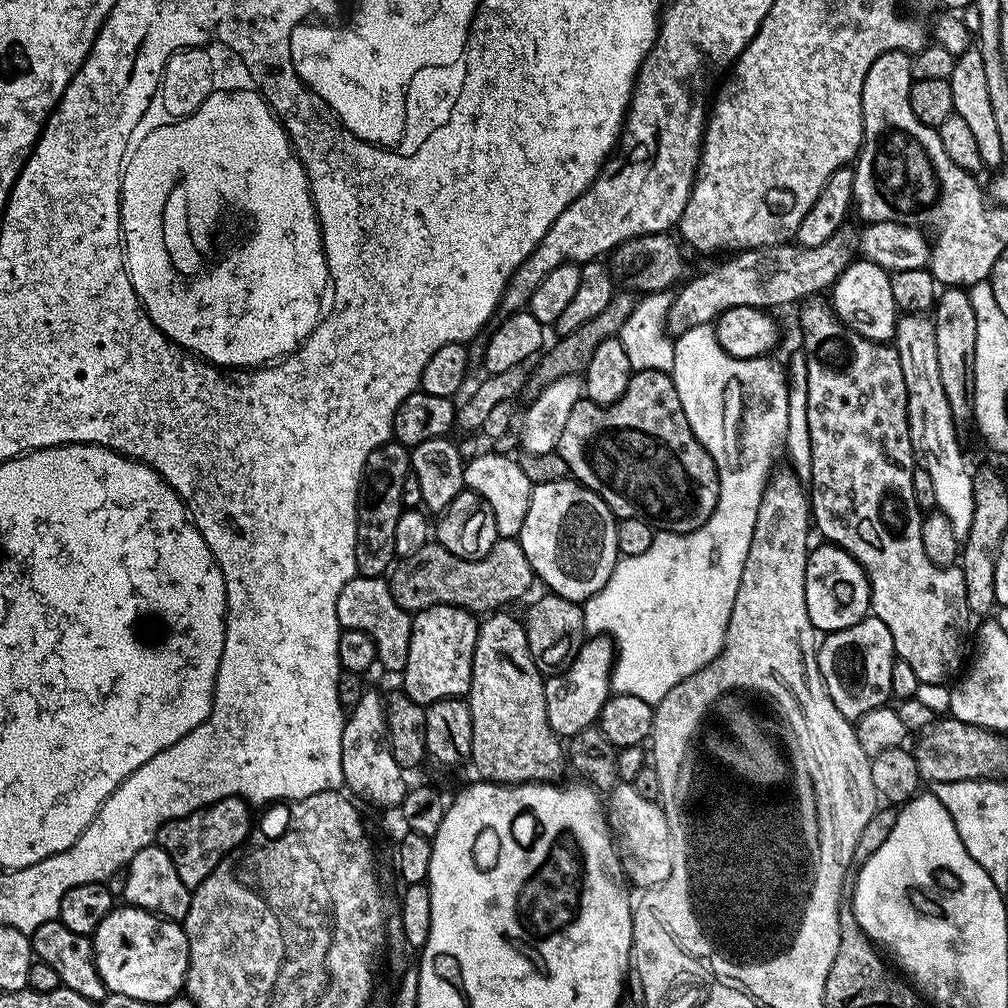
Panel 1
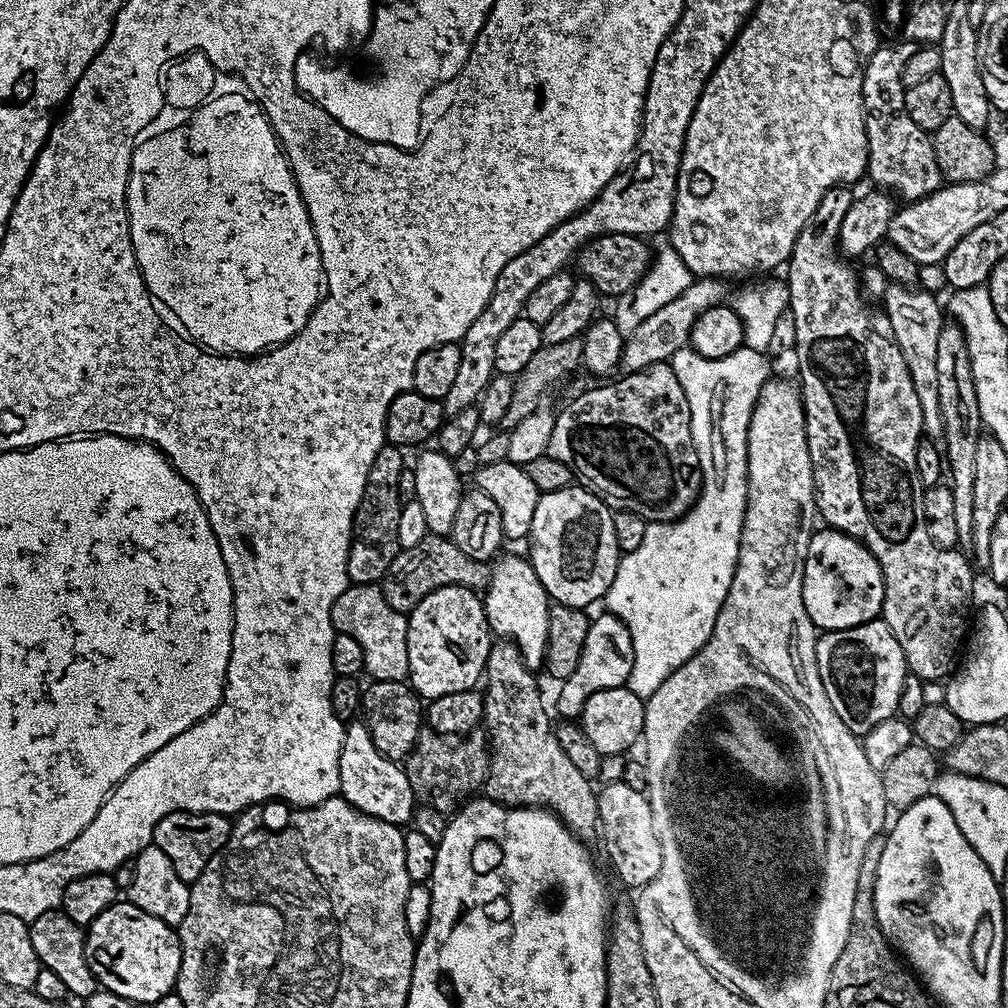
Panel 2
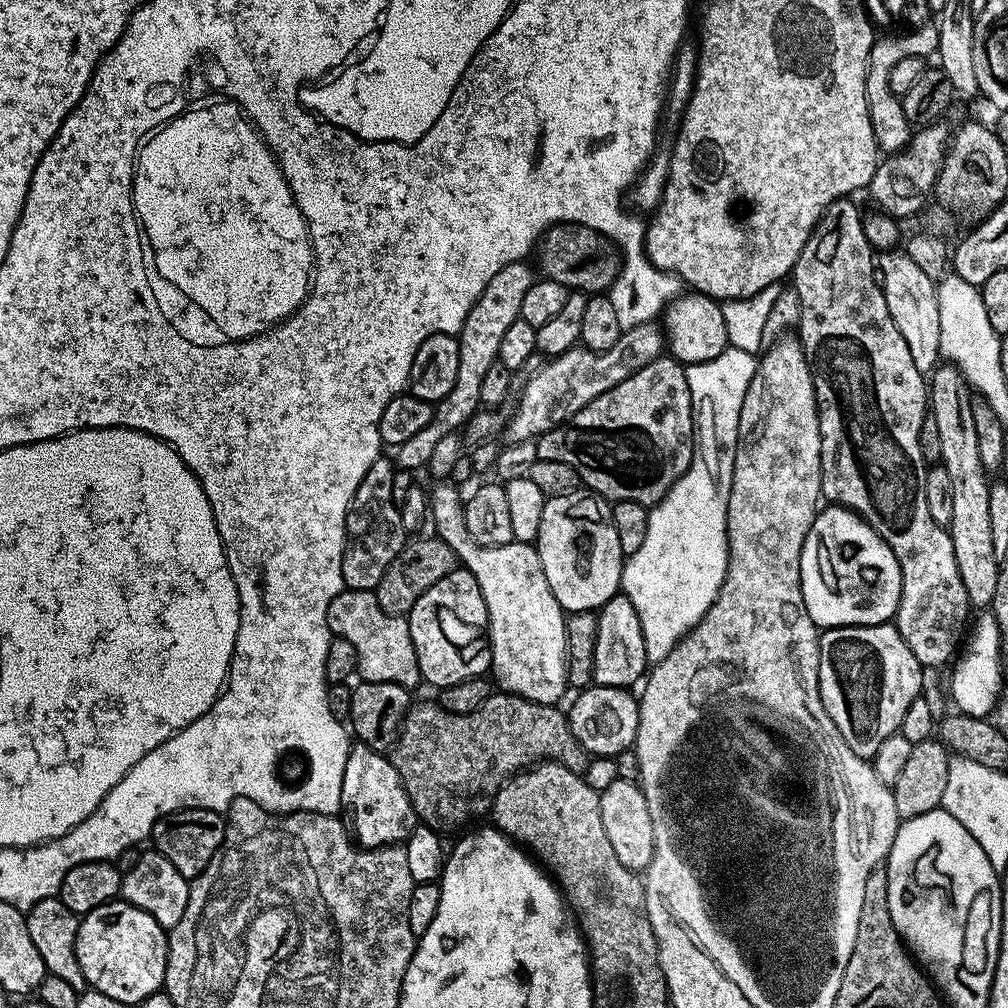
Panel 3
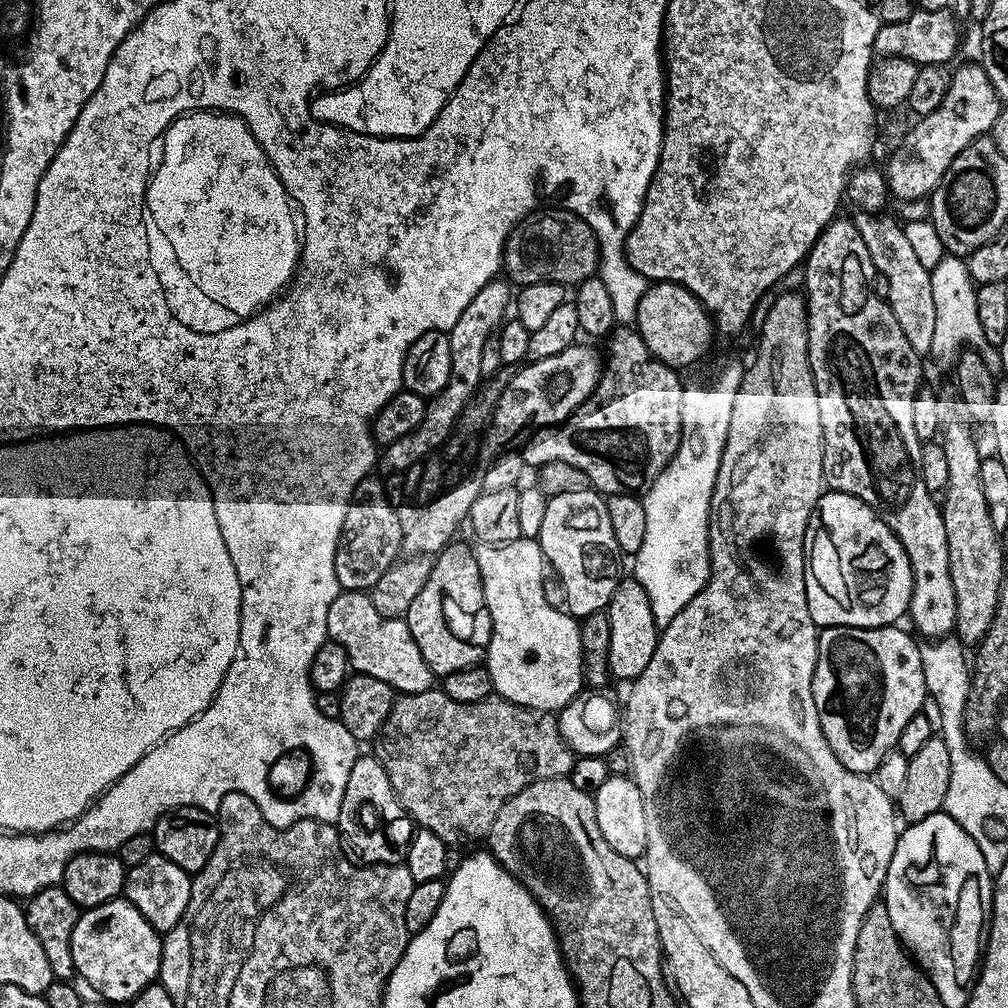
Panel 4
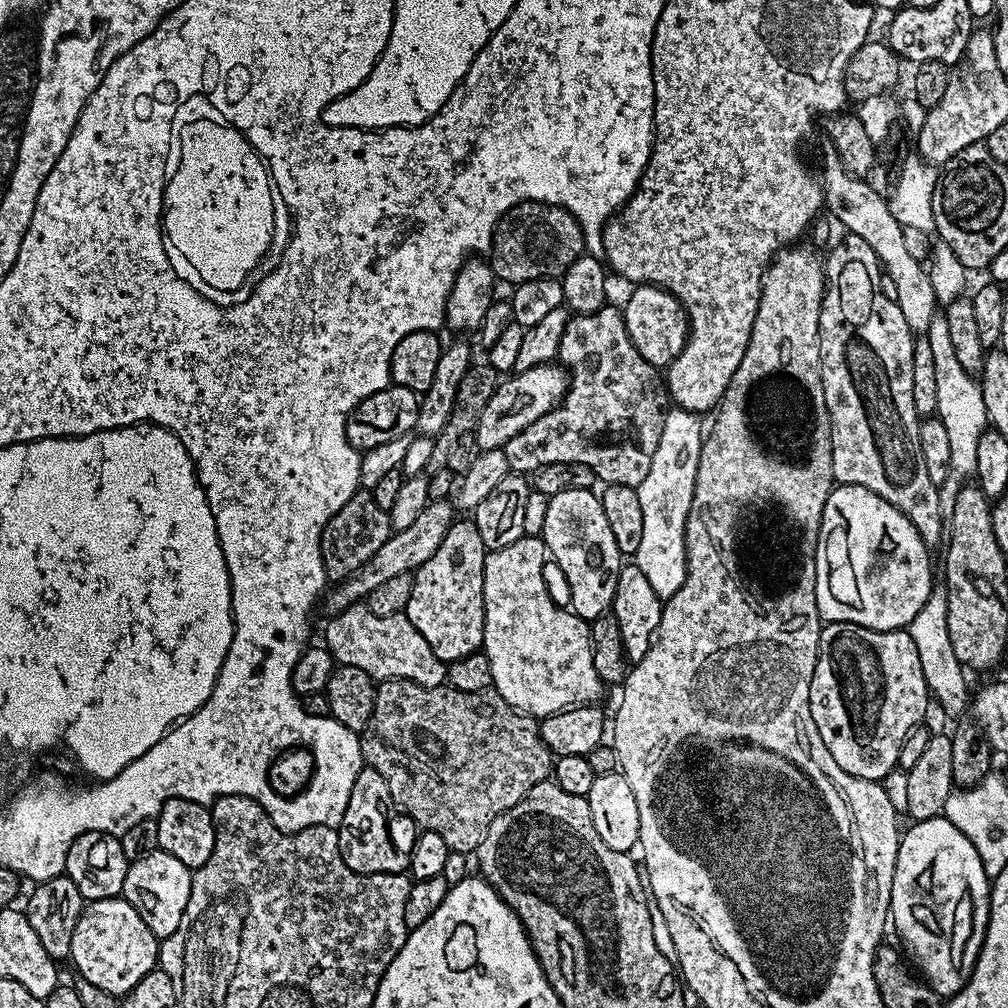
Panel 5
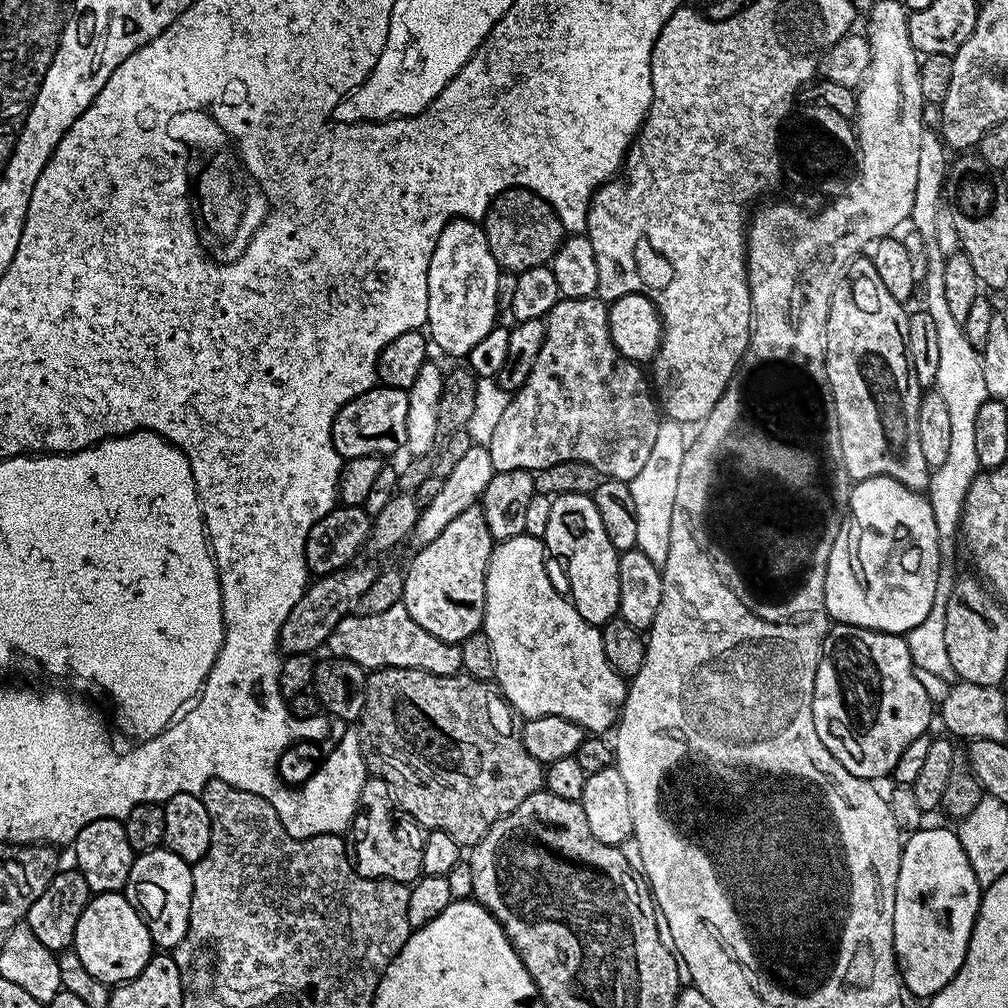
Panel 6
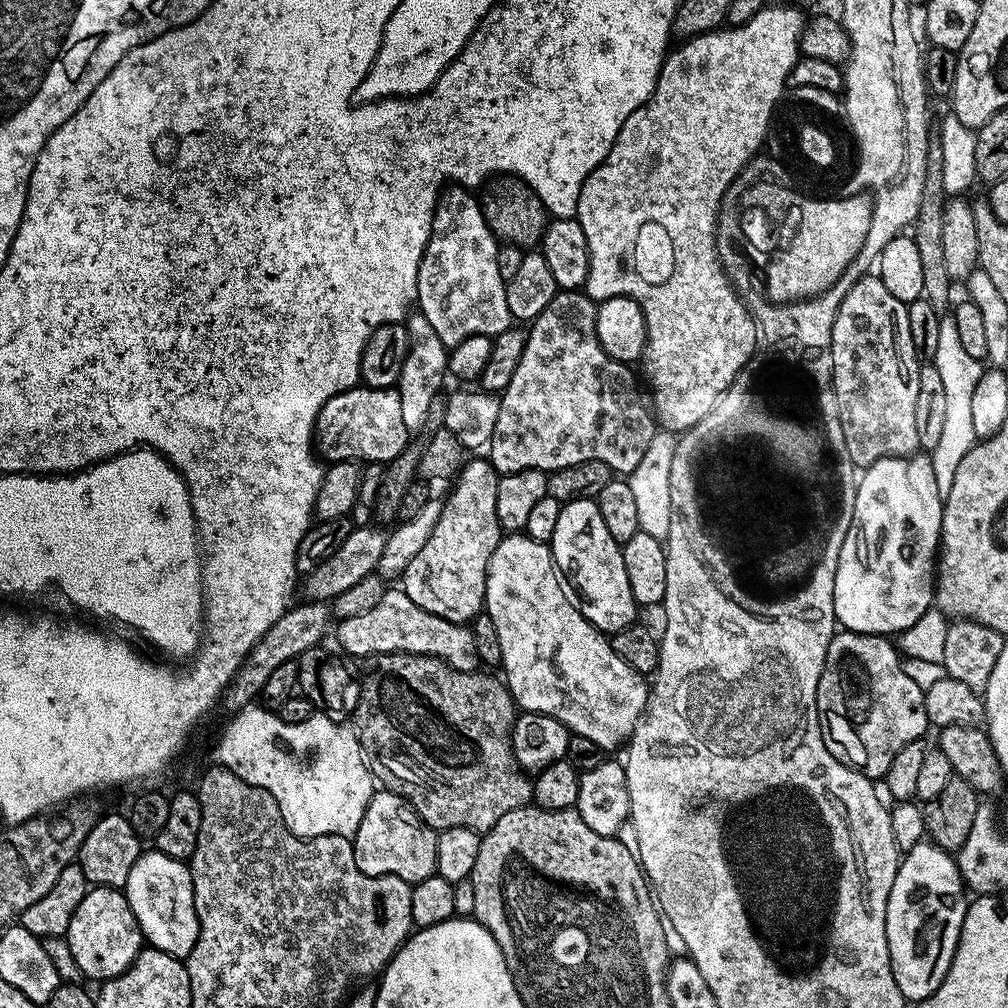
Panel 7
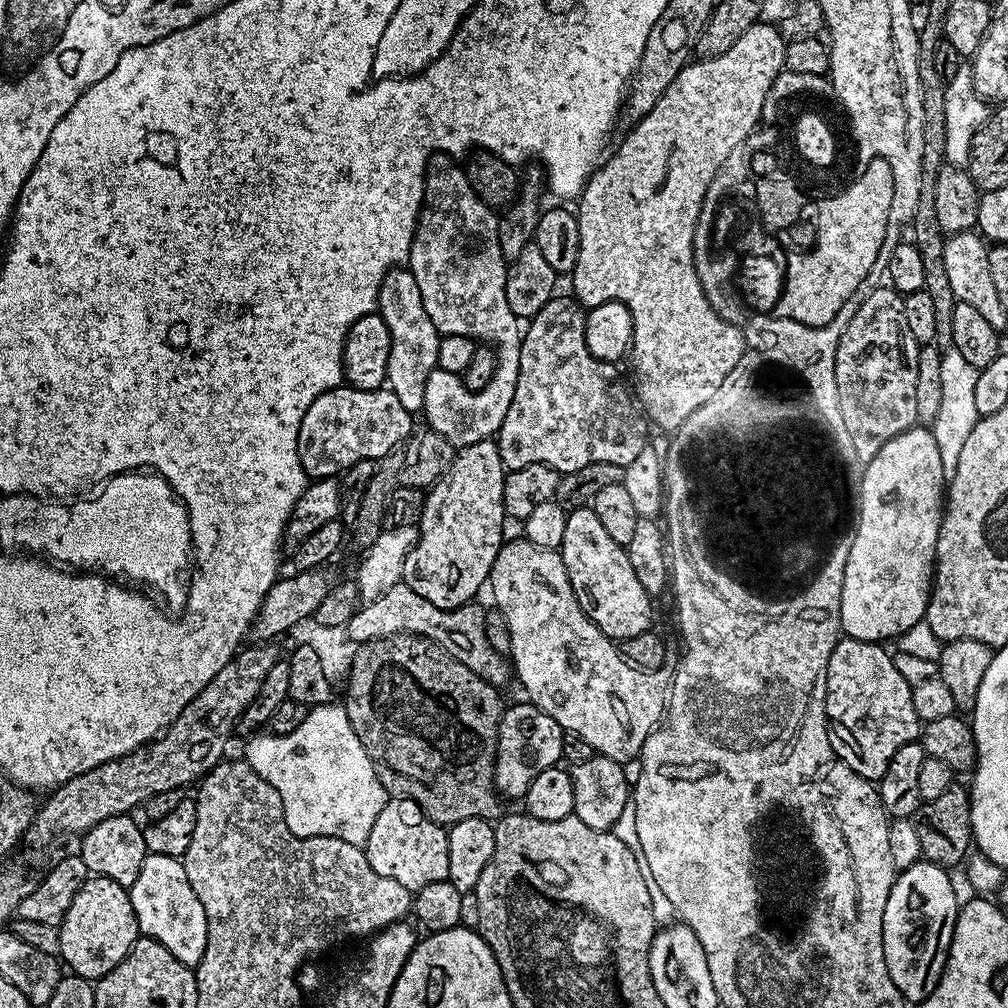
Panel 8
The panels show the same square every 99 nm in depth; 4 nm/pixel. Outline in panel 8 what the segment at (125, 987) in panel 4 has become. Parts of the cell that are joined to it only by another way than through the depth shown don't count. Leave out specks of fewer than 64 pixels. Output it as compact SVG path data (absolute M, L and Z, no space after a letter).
M89 875L88 881L77 887L72 895L70 910L66 910L64 921L59 924L60 954L59 959L69 964L77 976L84 976L93 982L100 979L131 950L138 938L136 915L129 889L118 886L105 876Z

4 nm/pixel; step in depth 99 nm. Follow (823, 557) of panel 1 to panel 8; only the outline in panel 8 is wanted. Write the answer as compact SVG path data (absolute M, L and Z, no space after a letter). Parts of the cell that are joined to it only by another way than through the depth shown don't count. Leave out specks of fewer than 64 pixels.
M913 426L902 434L890 438L878 454L874 454L872 460L867 461L864 477L860 480L860 496L858 492L858 511L856 514L856 532L852 535L850 554L846 558L846 570L842 582L842 602L840 603L840 626L845 637L854 640L870 640L873 642L888 642L888 639L897 638L910 630L916 623L925 619L928 611L928 599L932 597L932 585L934 583L934 569L936 567L936 543L940 533L940 521L946 503L946 481L943 478L942 458L940 457L938 444L935 442L935 434L931 427Z

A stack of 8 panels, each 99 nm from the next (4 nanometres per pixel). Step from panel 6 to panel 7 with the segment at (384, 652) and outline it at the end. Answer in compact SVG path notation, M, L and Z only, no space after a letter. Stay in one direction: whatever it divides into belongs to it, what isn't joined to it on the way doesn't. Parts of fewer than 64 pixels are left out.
M389 587L379 599L376 606L366 611L366 614L355 615L354 618L346 618L335 625L336 640L340 643L339 651L352 658L371 658L390 654L391 652L409 652L410 654L422 654L423 656L437 656L439 660L445 660L454 670L474 672L481 667L480 655L474 646L474 634L468 624L455 624L446 618L438 618L438 614L430 614L430 610L422 610L404 593L403 587Z

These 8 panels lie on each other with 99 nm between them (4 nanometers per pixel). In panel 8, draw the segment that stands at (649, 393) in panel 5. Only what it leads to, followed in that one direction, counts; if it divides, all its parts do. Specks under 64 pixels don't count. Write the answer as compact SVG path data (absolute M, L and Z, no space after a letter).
M553 295L552 299L546 302L546 306L542 306L542 310L538 310L538 314L530 317L526 327L523 329L520 341L518 386L514 386L514 398L511 400L510 410L507 411L506 418L503 419L499 432L494 436L498 450L500 451L500 457L505 469L508 470L521 468L527 464L545 464L553 468L555 472L561 474L573 472L574 470L582 470L582 466L590 466L594 462L610 462L611 464L627 466L630 462L634 462L634 458L638 458L638 454L642 454L642 450L649 443L649 425L646 423L645 417L642 415L629 385L628 388L624 385L624 380L620 377L618 370L619 367L616 364L608 364L605 360L594 358L594 354L590 354L590 350L586 346L586 312L580 301L571 295L568 295L569 297L560 295Z

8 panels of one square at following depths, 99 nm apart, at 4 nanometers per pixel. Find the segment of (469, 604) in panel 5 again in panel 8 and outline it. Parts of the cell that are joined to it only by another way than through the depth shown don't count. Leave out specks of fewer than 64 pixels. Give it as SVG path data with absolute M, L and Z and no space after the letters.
M495 439L474 442L459 449L453 458L453 464L439 481L427 489L424 497L424 509L418 525L420 536L416 545L406 554L403 583L422 594L426 602L434 602L439 608L460 608L469 603L480 587L489 583L494 566L494 558L501 544L505 543L504 520L504 477L506 469Z

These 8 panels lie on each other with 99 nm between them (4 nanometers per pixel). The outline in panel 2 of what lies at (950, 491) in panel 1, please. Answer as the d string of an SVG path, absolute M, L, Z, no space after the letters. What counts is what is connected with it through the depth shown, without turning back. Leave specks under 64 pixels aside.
M890 284L882 299L883 311L890 318L902 358L906 358L906 370L910 370L910 378L914 378L914 391L922 406L923 435L928 438L944 435L942 406L938 404L938 339L944 323L944 310L937 301L935 295L921 288L902 284Z

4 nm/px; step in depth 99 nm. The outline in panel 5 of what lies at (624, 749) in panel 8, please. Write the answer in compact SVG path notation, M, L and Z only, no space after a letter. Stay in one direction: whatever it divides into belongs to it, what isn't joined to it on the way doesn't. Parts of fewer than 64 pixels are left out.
M525 535L518 538L518 542L510 542L510 546L491 549L484 557L484 642L482 651L485 658L490 662L492 688L502 698L506 698L506 702L511 708L537 718L553 716L555 712L563 712L566 708L575 708L581 704L591 704L599 701L600 691L605 691L606 688L598 678L598 670L594 670L594 654L590 642L589 621L577 616L575 612L567 607L564 607L565 609L559 608L552 601L552 596L548 593L548 584L544 581L544 560L546 561L546 549L543 539L540 536Z

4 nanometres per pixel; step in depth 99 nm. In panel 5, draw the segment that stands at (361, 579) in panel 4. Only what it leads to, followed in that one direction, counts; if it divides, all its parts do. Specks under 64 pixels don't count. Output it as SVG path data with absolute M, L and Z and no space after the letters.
M358 490L328 520L328 525L322 530L320 549L322 550L322 562L324 563L324 574L329 581L339 582L347 576L353 576L359 568L366 566L374 554L392 537L392 523L388 517L388 509L378 506L374 502L371 491Z

